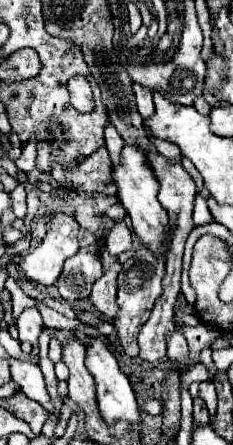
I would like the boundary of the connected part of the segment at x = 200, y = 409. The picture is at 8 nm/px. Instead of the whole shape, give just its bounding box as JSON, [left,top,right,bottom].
[193,397,209,425]

